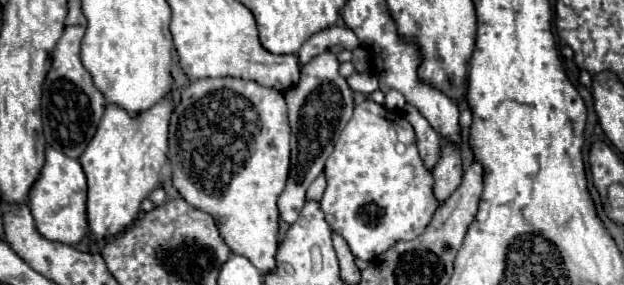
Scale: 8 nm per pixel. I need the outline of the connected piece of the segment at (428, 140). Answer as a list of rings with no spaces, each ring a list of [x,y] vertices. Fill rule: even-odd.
[[[407,104],[407,106],[403,108],[403,114],[405,114],[405,118],[407,118],[407,120],[413,124],[413,128],[415,128],[419,154],[421,154],[421,158],[423,158],[423,162],[425,162],[425,168],[427,168],[427,170],[433,170],[435,164],[437,164],[437,160],[441,158],[441,148],[443,148],[441,138],[437,136],[437,132],[433,132],[433,128],[429,126],[429,122],[417,112],[415,106]]]

